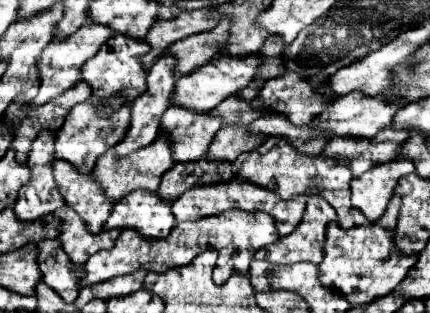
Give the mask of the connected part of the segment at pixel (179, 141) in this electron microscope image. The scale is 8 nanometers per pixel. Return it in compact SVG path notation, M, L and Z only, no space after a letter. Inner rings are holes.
M185 106L169 108L169 112L165 112L165 120L161 120L161 130L171 136L173 158L177 162L203 158L221 126L221 116L213 116L211 112L197 112Z

